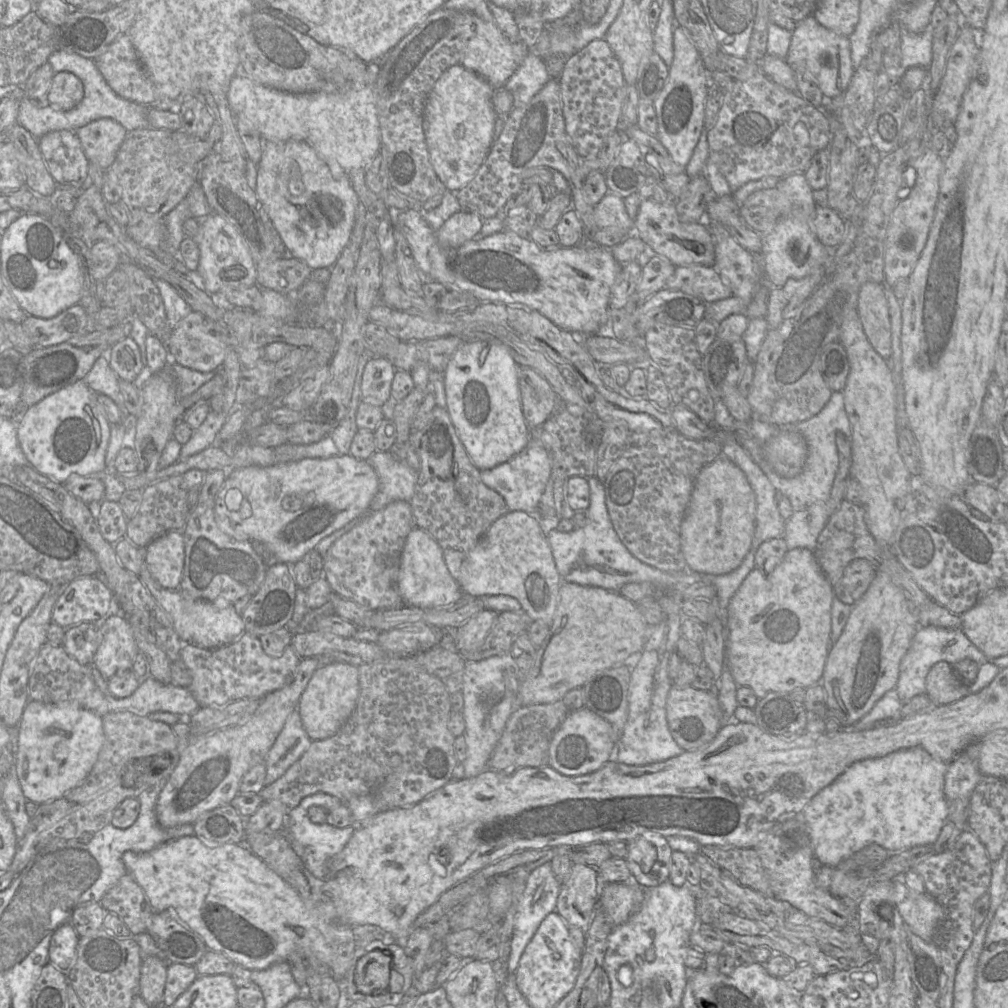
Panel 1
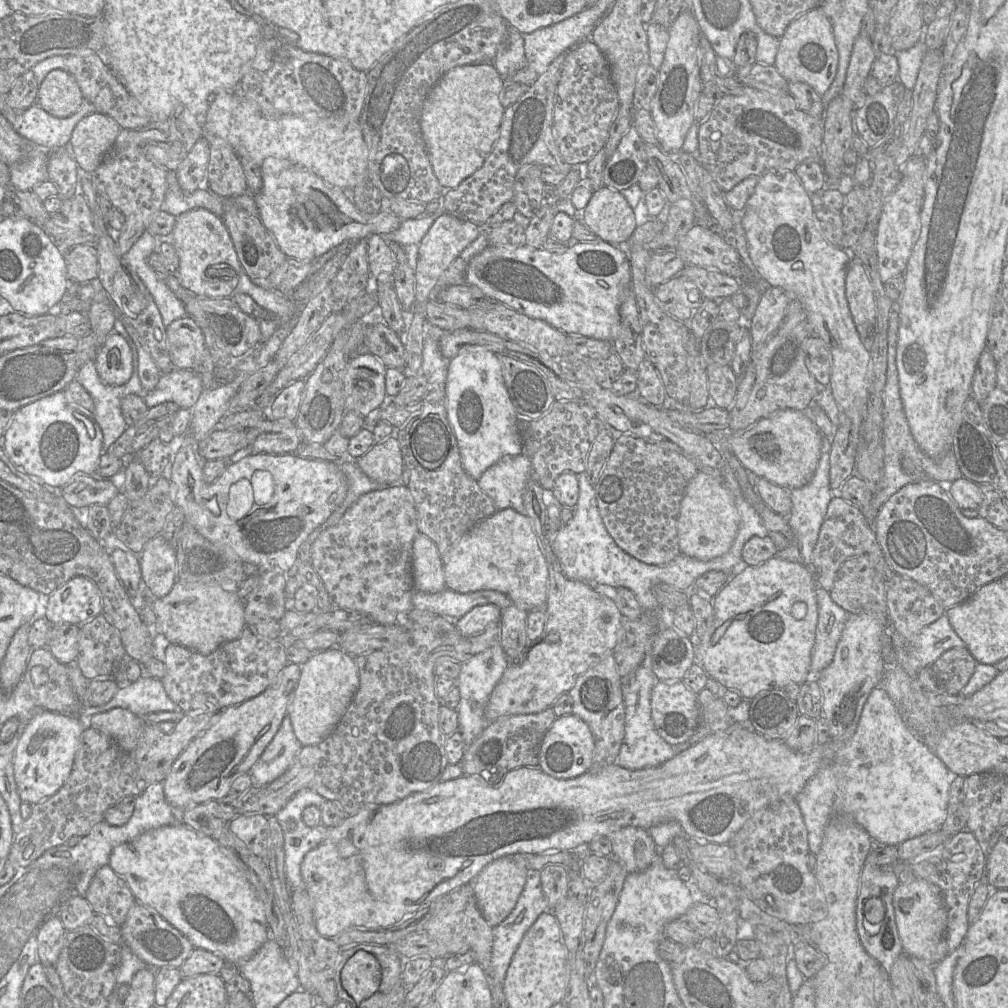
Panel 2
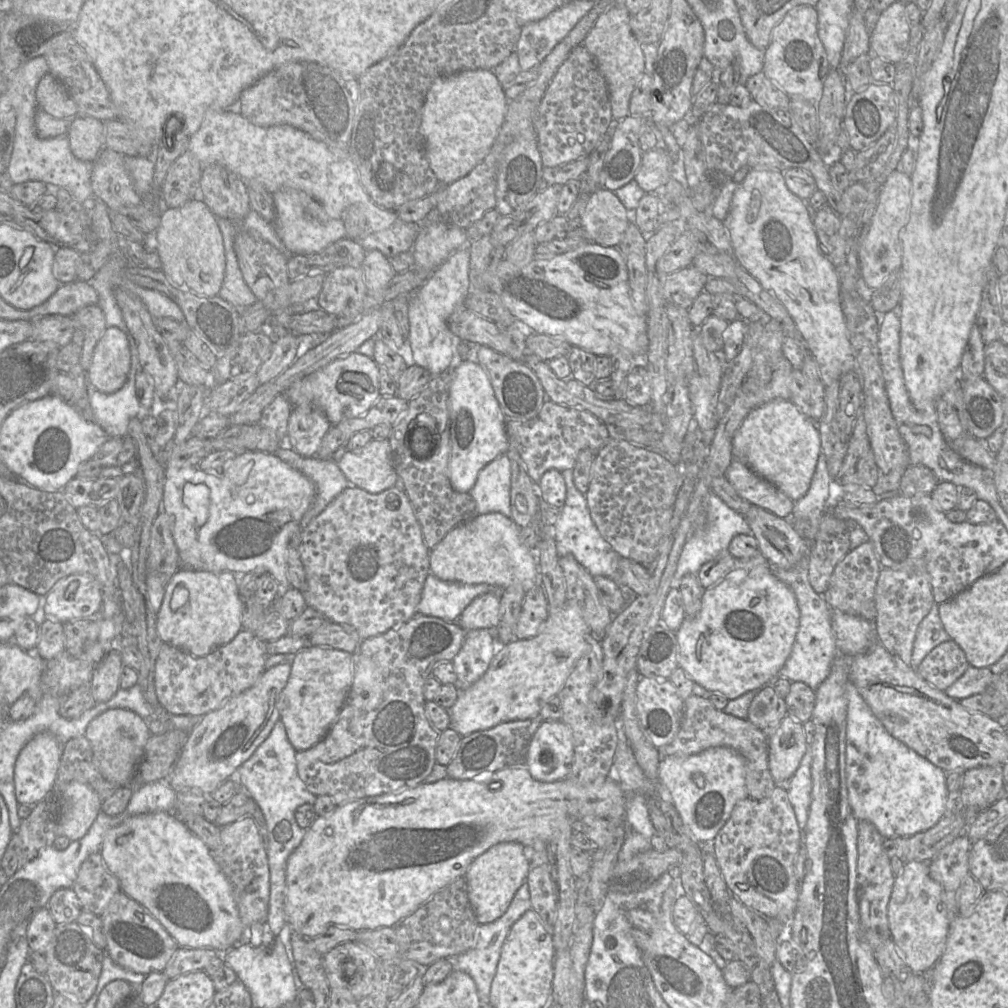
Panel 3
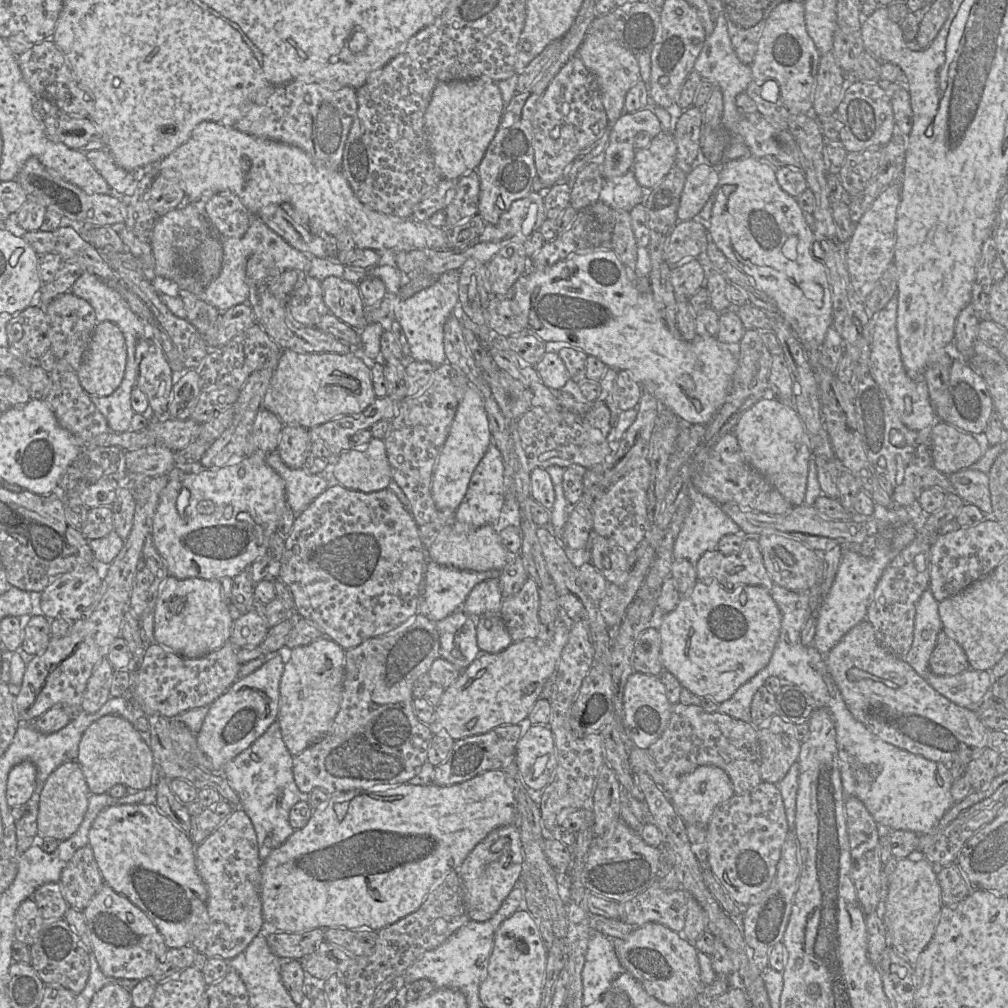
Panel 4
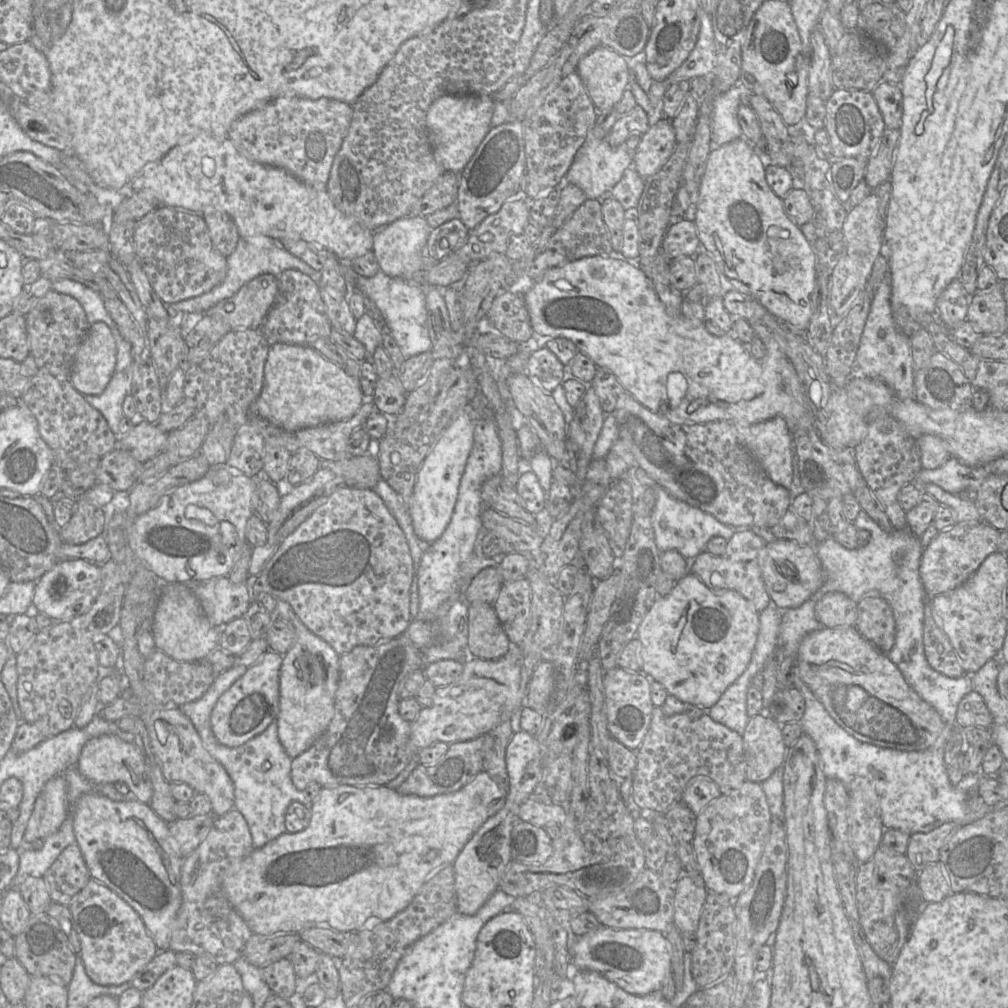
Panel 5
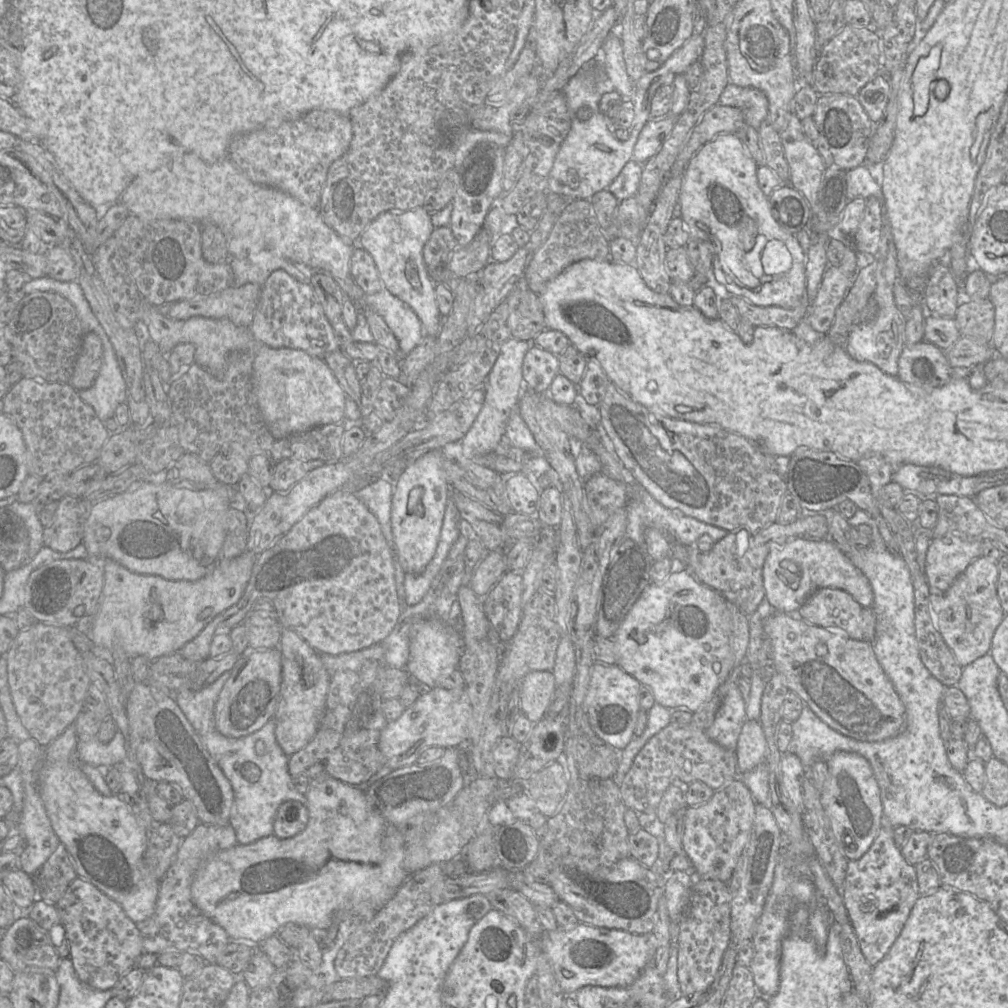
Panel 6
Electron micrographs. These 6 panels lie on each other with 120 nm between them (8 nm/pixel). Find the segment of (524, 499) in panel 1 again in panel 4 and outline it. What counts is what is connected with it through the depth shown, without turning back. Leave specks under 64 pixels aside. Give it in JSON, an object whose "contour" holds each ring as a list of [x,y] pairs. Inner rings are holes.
{"contour":[[[492,441],[476,466],[465,496],[455,510],[454,519],[450,524],[455,525],[457,532],[466,532],[486,524],[493,526],[497,524],[504,505],[503,471],[503,457],[496,444]]]}

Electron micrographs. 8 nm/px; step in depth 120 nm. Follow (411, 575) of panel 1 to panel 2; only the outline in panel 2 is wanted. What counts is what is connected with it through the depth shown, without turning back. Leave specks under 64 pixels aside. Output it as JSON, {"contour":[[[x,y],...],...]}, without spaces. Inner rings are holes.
{"contour":[[[421,532],[413,541],[412,570],[415,590],[437,593],[447,588],[443,561],[437,546]]]}

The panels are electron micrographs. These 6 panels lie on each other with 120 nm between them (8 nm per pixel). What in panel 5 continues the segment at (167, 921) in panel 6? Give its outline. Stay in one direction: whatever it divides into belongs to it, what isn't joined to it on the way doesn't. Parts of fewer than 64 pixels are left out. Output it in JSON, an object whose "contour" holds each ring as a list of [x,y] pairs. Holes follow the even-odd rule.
{"contour":[[[232,808],[221,817],[217,817],[213,827],[204,841],[183,860],[181,867],[182,904],[172,924],[169,950],[186,951],[199,955],[210,956],[219,965],[232,964],[242,956],[243,949],[253,935],[242,916],[227,900],[223,886],[223,875],[234,864],[240,863],[254,850],[252,836],[244,816]]]}

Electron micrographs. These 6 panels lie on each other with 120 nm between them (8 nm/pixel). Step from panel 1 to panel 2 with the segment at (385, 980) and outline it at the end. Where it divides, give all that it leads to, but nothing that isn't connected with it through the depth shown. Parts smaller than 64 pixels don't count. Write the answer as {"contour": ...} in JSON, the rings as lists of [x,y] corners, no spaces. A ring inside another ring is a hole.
{"contour":[[[358,951],[342,967],[341,984],[356,1001],[361,1001],[379,990],[381,976],[377,959],[368,952]]]}

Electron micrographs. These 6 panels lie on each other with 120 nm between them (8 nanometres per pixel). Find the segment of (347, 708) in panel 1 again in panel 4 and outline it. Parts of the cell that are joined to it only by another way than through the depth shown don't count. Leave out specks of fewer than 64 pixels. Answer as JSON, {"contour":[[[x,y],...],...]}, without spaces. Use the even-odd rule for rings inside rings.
{"contour":[[[325,636],[287,652],[280,681],[278,722],[282,739],[293,756],[303,752],[329,732],[340,709],[345,658],[346,650]]]}

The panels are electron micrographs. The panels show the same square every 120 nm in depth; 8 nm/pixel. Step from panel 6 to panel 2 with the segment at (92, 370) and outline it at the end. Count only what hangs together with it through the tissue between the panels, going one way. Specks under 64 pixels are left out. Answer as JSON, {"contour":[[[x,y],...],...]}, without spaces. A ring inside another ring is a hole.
{"contour":[[[114,331],[100,346],[94,362],[99,378],[108,385],[126,383],[133,372],[130,345],[121,334]]]}

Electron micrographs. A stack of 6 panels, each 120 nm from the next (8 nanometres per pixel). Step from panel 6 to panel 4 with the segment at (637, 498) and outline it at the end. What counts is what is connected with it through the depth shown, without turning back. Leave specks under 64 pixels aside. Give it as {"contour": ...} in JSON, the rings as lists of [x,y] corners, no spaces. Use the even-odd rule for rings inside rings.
{"contour":[[[690,486],[688,496],[691,506],[675,540],[673,559],[687,559],[692,565],[695,565],[705,552],[717,550],[717,544],[723,536],[742,535],[742,532],[739,526],[722,511],[720,504],[703,495],[693,486]]]}

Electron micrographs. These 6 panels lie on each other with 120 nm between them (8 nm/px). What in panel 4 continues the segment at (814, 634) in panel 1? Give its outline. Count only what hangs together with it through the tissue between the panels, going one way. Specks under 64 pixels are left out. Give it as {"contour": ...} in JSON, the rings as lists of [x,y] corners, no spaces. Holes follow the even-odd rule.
{"contour":[[[697,581],[691,593],[682,597],[673,611],[663,614],[657,629],[661,638],[660,657],[664,671],[672,673],[683,688],[720,704],[769,663],[780,627],[781,613],[769,590],[750,585],[733,586],[728,590],[716,581]]]}

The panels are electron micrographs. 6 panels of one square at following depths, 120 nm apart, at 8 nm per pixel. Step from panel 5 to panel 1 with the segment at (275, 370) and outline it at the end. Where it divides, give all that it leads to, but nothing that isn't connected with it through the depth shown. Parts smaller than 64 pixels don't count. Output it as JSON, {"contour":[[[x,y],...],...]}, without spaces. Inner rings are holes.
{"contour":[[[375,356],[365,365],[361,381],[361,401],[381,407],[391,395],[397,369],[386,358]]]}

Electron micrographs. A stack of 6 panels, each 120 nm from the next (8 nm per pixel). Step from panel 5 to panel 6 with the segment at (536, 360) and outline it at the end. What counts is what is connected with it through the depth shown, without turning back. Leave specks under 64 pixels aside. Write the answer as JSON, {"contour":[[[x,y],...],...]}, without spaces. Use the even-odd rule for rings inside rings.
{"contour":[[[530,346],[522,364],[524,385],[527,388],[544,393],[559,373],[558,356],[538,346]]]}

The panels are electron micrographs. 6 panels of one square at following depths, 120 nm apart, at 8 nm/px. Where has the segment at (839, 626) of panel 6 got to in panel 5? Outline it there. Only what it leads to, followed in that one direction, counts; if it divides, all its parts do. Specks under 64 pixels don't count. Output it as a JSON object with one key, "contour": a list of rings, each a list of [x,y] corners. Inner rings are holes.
{"contour":[[[841,592],[823,595],[815,605],[815,617],[826,628],[855,626],[858,604]]]}

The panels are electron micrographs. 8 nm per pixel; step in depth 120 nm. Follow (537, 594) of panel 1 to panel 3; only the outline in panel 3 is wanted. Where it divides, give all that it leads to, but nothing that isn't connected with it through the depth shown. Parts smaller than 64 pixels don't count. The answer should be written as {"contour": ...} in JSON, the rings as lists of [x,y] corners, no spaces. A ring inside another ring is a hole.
{"contour":[[[499,512],[477,515],[449,531],[446,536],[429,552],[430,572],[438,579],[464,584],[494,584],[503,589],[518,584],[525,592],[538,581],[538,568],[533,552],[525,547],[519,537],[520,526],[514,520]]]}

